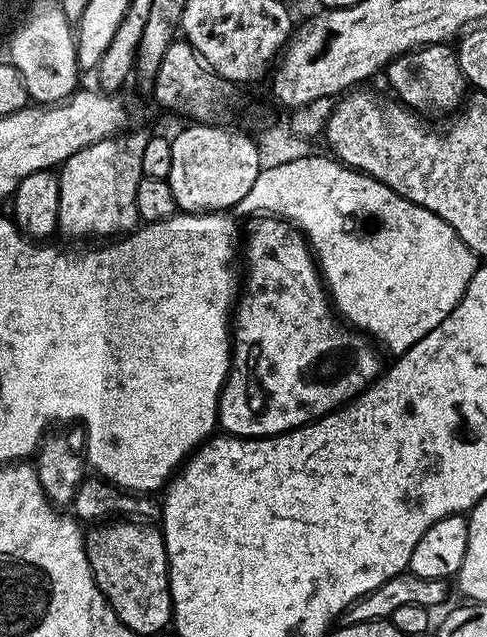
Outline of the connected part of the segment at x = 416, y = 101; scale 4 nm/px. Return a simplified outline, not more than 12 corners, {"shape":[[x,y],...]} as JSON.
{"shape":[[446,43],[386,66],[397,100],[422,115],[463,104],[468,82]]}

